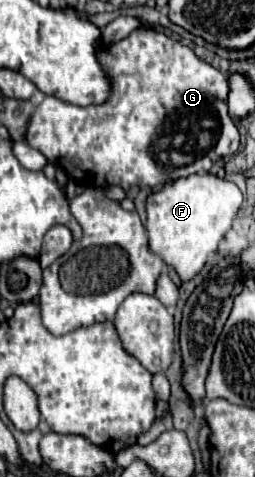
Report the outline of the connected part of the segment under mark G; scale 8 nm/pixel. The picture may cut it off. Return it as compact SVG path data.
M139 29L139 31L133 31L127 39L121 39L119 43L113 43L111 47L103 47L99 51L99 61L103 63L103 67L107 67L107 75L113 83L113 93L111 93L111 99L107 99L107 103L77 107L77 105L71 105L67 101L61 101L57 97L47 95L43 99L43 103L37 107L37 111L31 119L29 131L27 131L27 143L33 149L41 151L51 163L59 165L67 173L67 177L71 177L73 181L77 181L85 187L109 187L109 185L119 185L123 189L141 187L141 185L157 187L157 185L163 185L167 181L175 181L179 177L187 177L187 175L193 175L193 173L207 173L207 171L211 171L215 161L219 161L221 157L229 157L239 149L239 131L237 131L235 123L231 123L231 117L227 115L227 79L219 69L215 69L209 63L201 61L189 47L185 47L179 41L167 37L165 33Z

